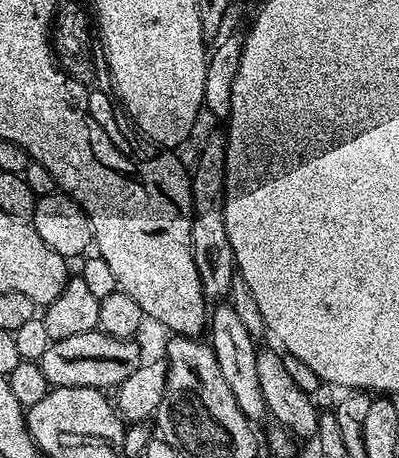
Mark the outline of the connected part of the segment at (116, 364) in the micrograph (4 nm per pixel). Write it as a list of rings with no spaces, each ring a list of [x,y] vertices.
[[[100,329],[79,332],[79,336],[67,336],[67,340],[50,342],[39,364],[50,387],[66,386],[108,391],[120,386],[123,380],[127,380],[127,376],[131,376],[131,372],[143,365],[143,357],[141,358],[141,350],[137,344],[133,340],[107,336],[101,333]]]

